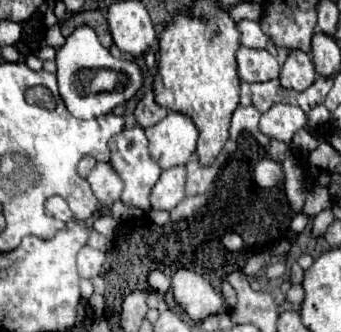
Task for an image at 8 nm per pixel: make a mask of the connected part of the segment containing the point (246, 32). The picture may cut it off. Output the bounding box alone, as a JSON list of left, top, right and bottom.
[237,20,267,48]

